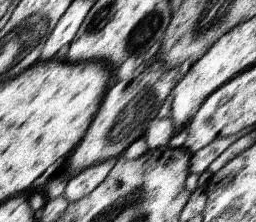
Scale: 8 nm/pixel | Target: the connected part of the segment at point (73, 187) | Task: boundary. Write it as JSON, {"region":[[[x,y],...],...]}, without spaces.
{"region":[[[114,157],[85,168],[67,182],[63,195],[70,203],[88,196],[109,175],[117,160],[118,158]]]}

